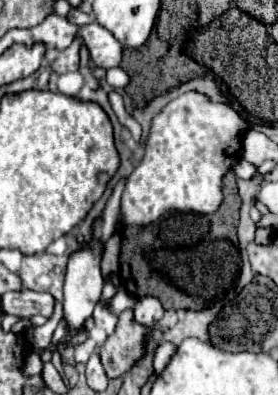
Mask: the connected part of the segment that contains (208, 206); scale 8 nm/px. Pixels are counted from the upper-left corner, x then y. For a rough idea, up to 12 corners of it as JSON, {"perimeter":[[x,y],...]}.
{"perimeter":[[170,101],[122,193],[120,227],[214,213],[248,123]]}

